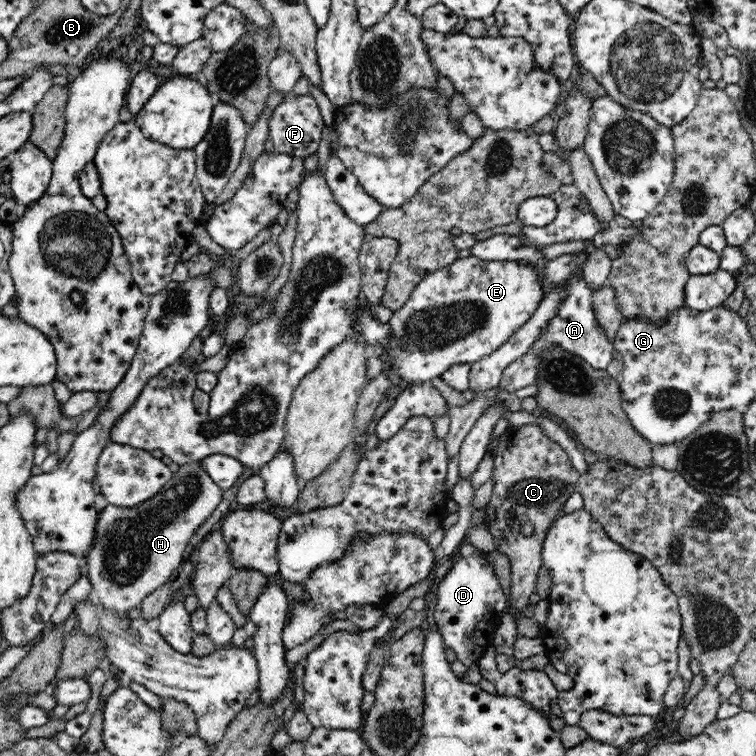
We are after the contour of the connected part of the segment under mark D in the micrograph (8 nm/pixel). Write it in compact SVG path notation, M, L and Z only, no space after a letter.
M468 544L456 550L461 559L452 566L447 576L438 584L438 604L434 614L436 626L441 629L445 647L457 654L467 668L476 665L492 643L500 620L506 614L506 598L495 570L484 558L486 552Z

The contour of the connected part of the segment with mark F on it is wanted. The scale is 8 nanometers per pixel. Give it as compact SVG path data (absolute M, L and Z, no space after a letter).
M311 94L304 96L291 95L273 111L270 120L270 139L275 153L292 158L308 157L319 148L322 129L325 127L318 104Z

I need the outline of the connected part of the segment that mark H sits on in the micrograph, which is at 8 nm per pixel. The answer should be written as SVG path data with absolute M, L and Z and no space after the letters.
M199 461L180 466L177 473L160 489L158 494L133 507L122 507L109 503L99 512L94 528L93 543L85 555L88 563L88 581L91 585L91 596L106 610L122 614L136 610L156 588L166 583L172 572L187 558L189 542L196 529L208 518L218 506L222 496L221 488L203 471Z

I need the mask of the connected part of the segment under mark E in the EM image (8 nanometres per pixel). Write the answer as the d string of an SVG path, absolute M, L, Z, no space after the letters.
M474 255L460 257L452 264L440 267L421 279L406 304L394 311L389 321L394 345L386 350L392 360L389 373L396 382L411 385L428 383L430 379L448 371L454 364L472 366L502 346L534 314L543 298L539 272L529 264L506 260L485 261Z

